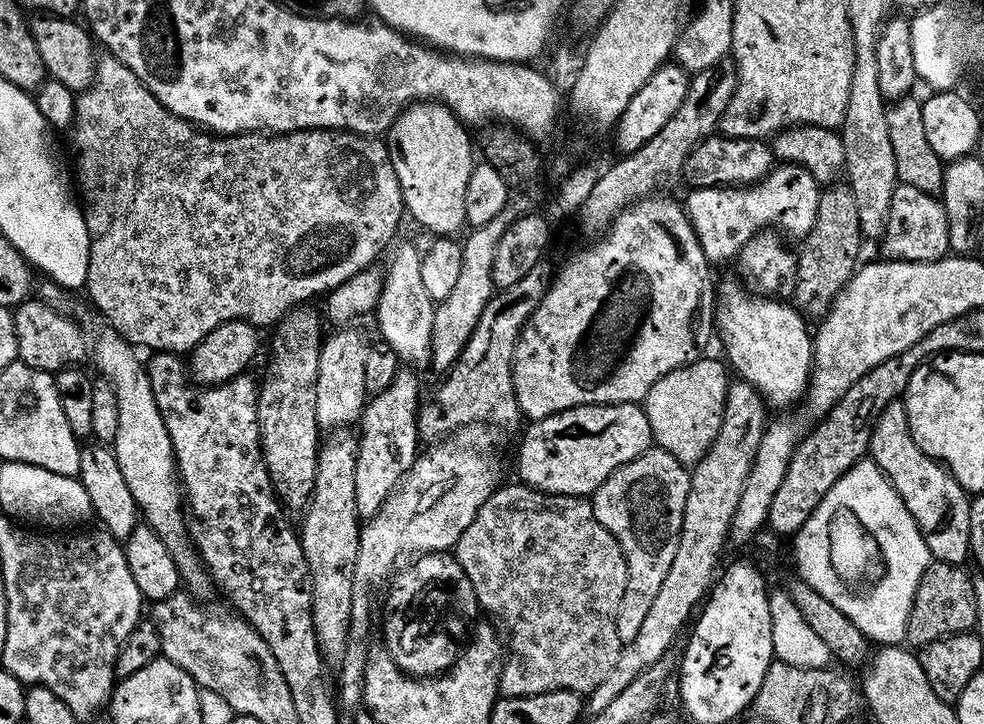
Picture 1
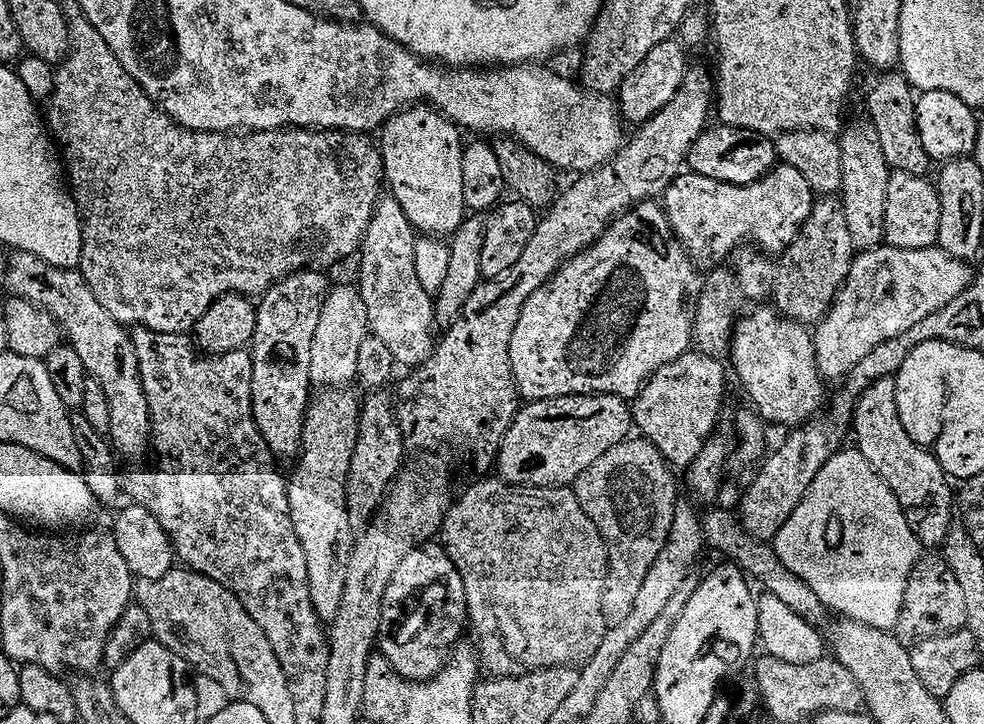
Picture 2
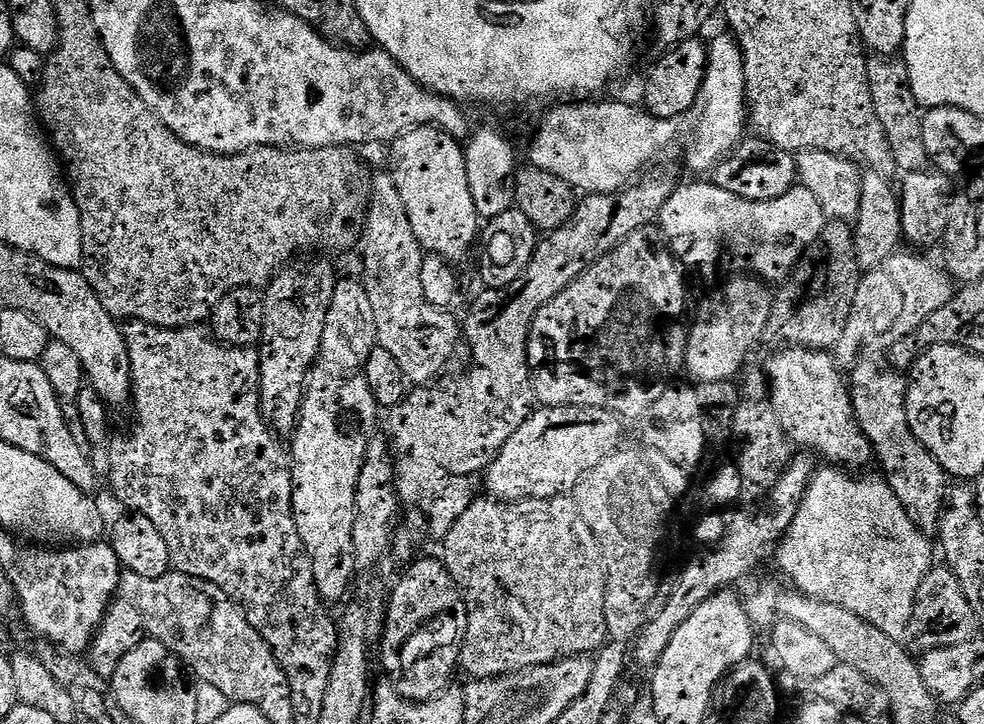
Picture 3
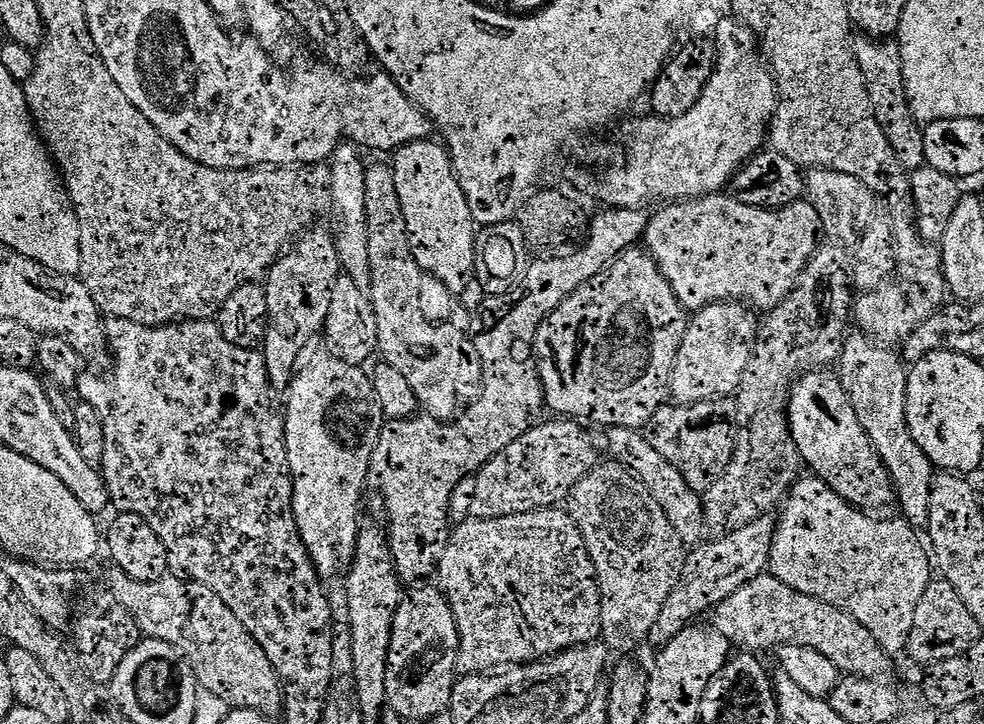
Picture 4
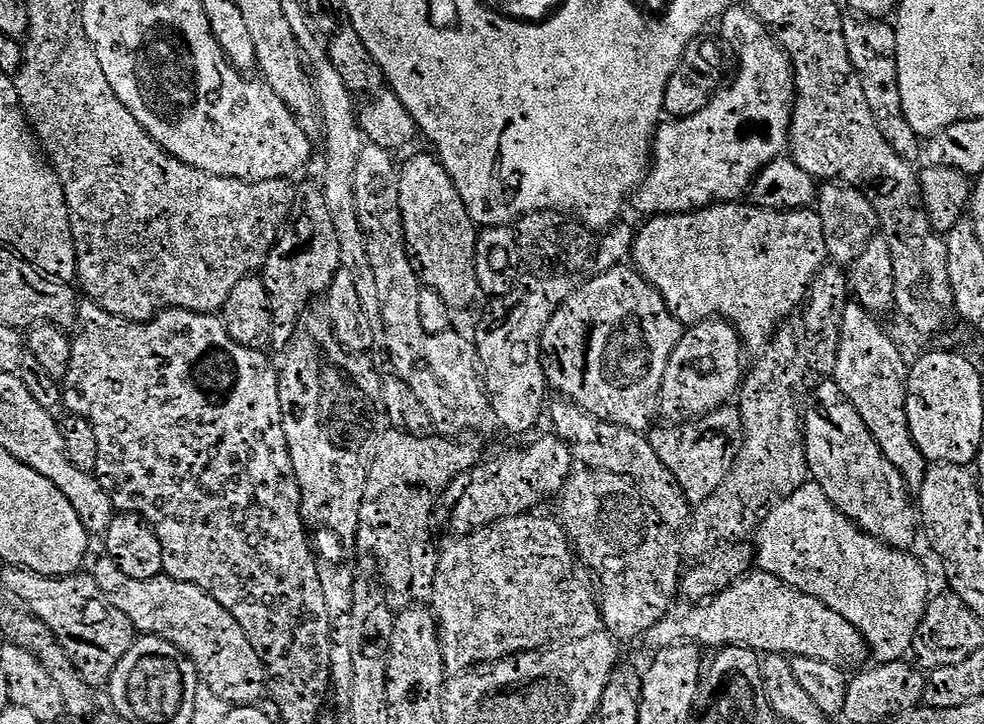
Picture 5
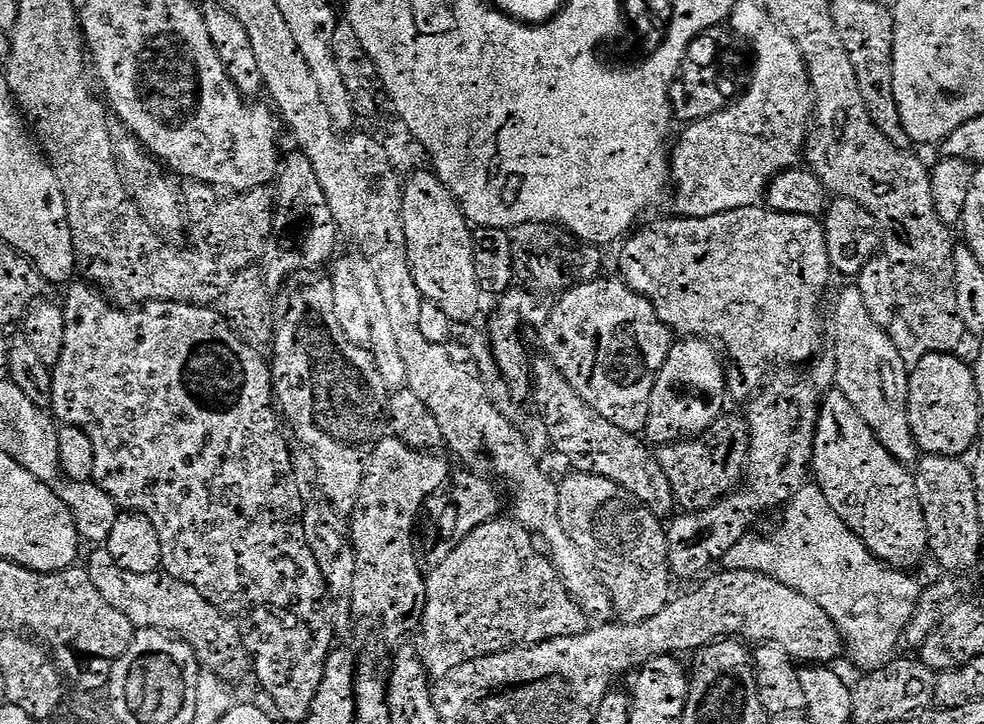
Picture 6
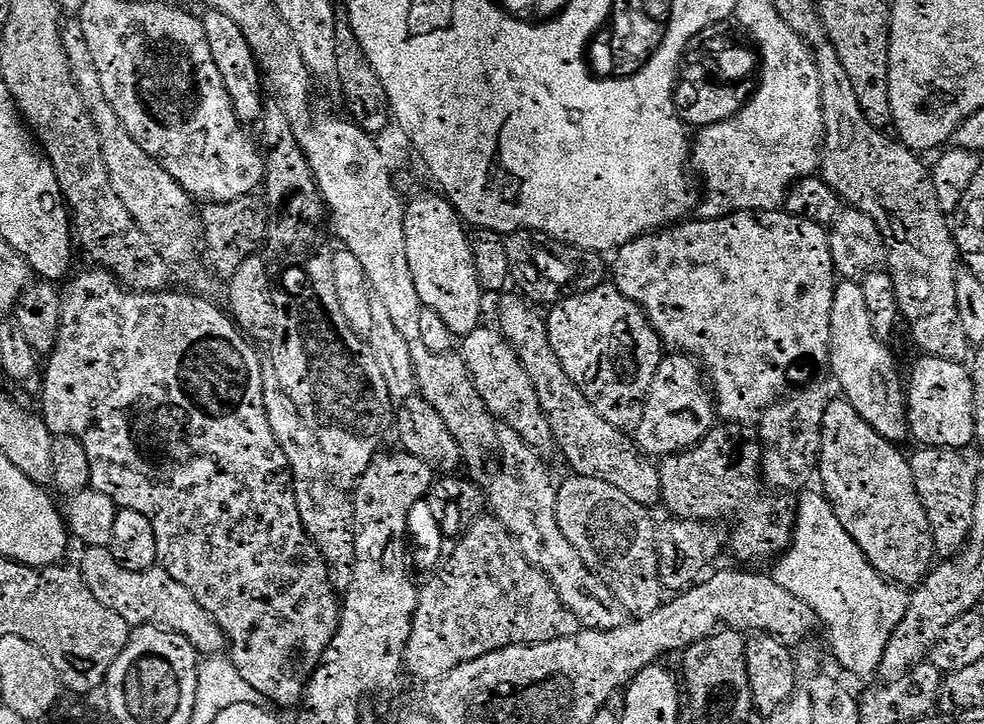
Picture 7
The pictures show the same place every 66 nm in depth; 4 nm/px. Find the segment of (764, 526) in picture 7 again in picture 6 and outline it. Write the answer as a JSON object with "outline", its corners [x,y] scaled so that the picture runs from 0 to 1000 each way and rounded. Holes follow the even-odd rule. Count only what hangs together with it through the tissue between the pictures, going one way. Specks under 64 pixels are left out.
{"outline":[[[735,572],[711,601],[674,615],[669,631],[673,648],[681,660],[686,695],[696,709],[701,709],[712,707],[735,691],[740,681],[748,678],[756,662],[756,648],[760,645],[761,622],[762,594],[759,579],[755,573]]]}

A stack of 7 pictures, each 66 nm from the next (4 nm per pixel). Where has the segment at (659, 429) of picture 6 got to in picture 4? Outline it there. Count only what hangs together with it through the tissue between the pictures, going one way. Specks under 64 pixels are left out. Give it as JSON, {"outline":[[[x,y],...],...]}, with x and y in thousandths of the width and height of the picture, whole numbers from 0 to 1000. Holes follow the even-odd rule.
{"outline":[[[732,416],[710,427],[701,441],[680,525],[682,551],[691,561],[712,558],[747,543],[767,486],[772,442],[751,416]]]}

